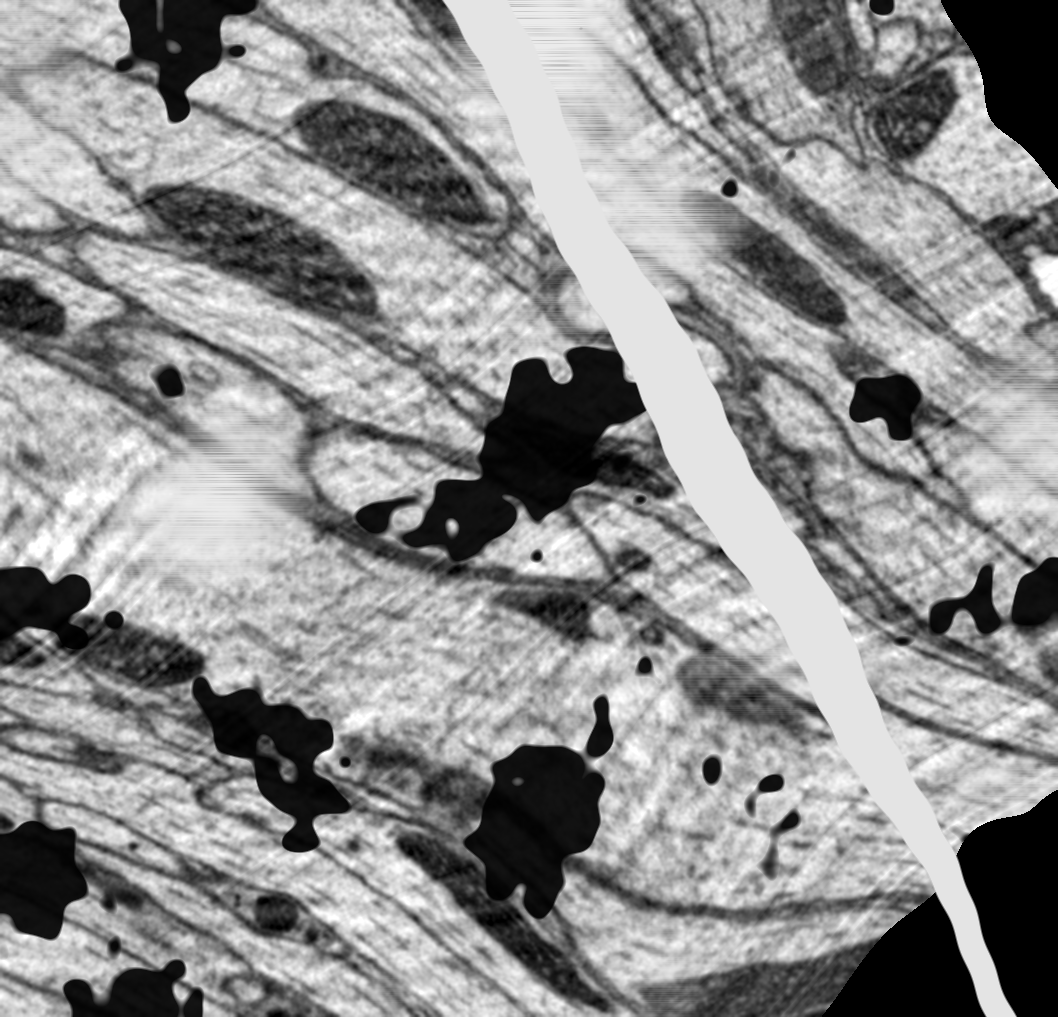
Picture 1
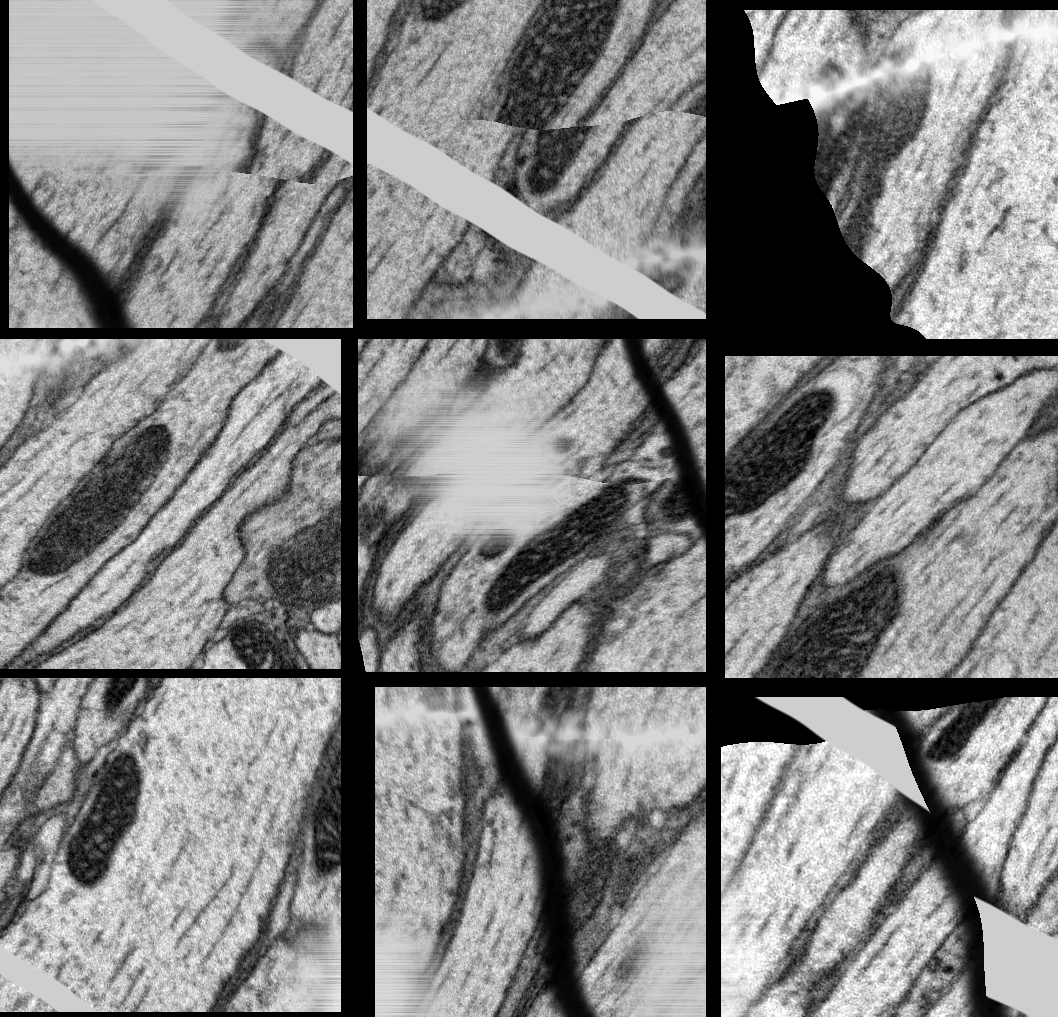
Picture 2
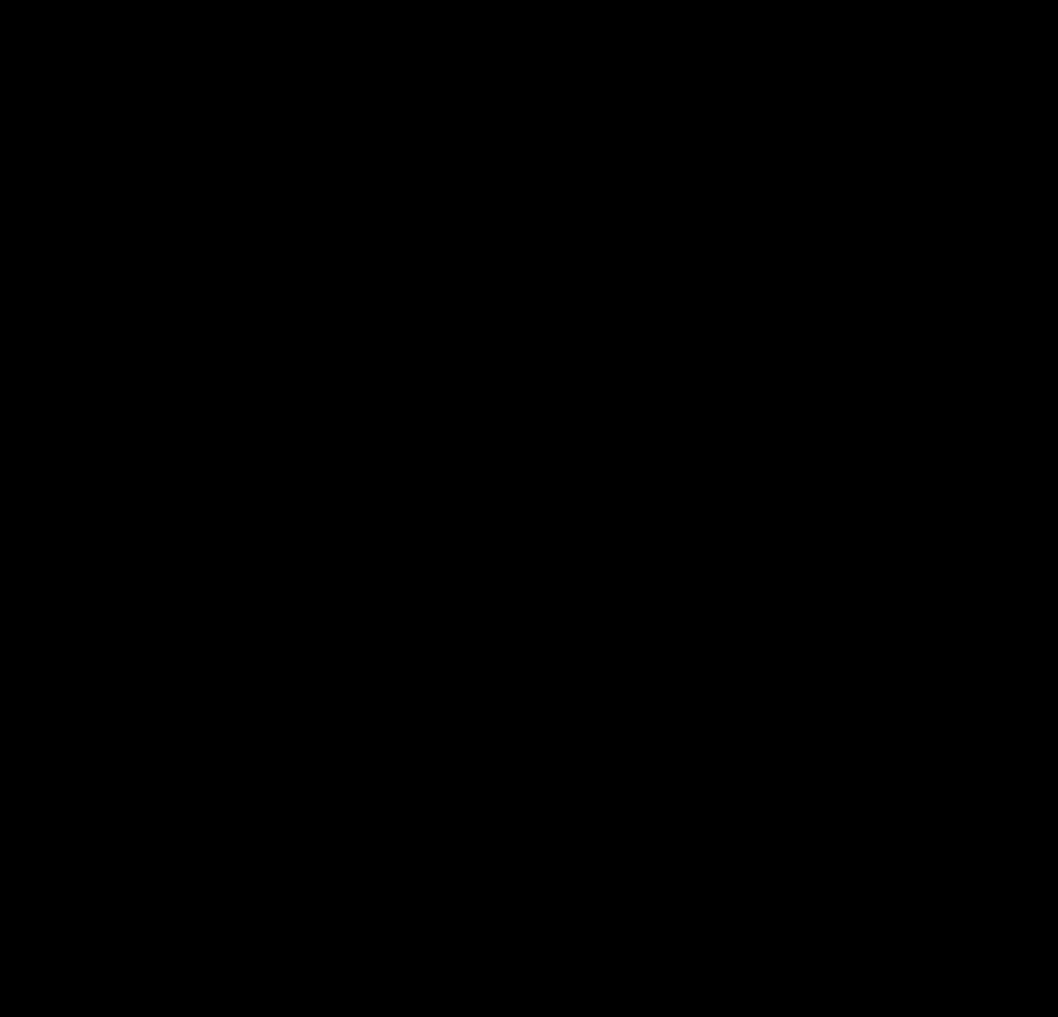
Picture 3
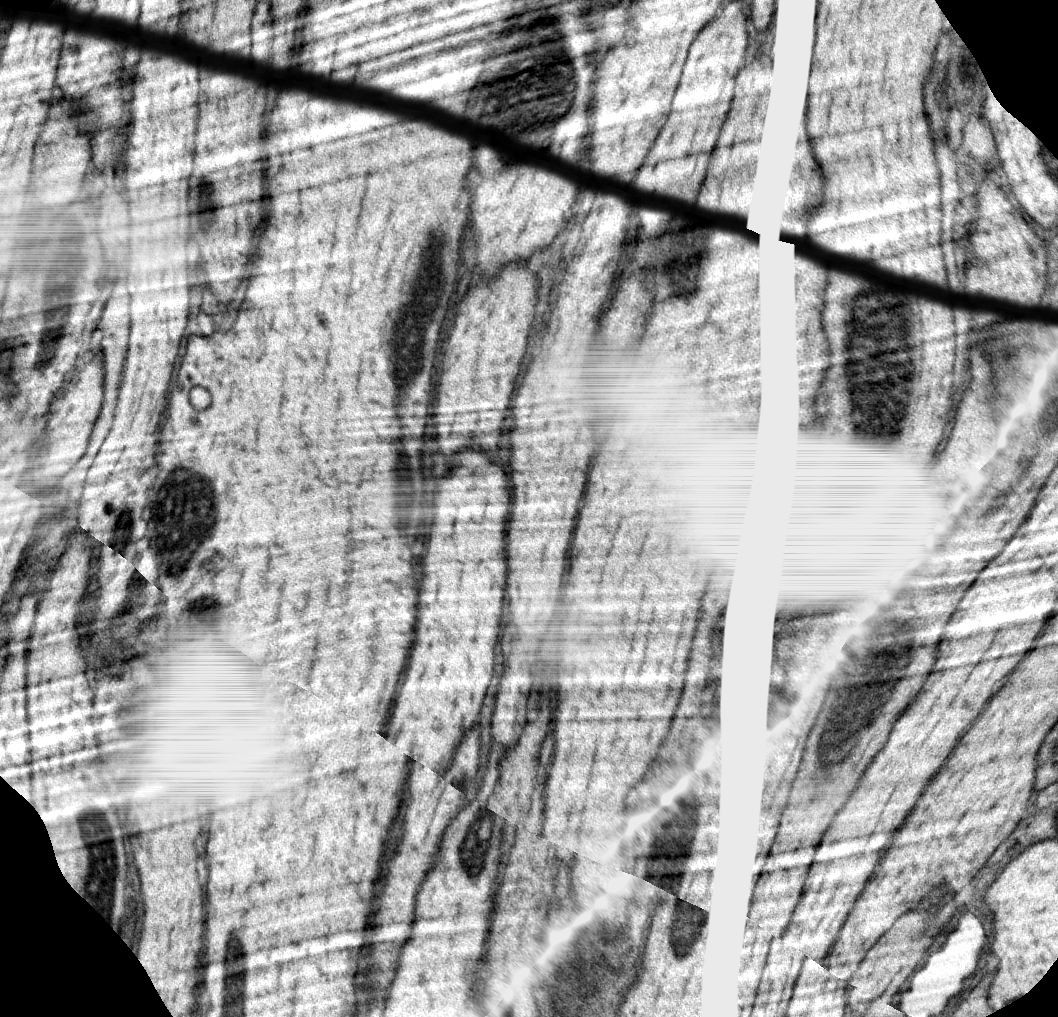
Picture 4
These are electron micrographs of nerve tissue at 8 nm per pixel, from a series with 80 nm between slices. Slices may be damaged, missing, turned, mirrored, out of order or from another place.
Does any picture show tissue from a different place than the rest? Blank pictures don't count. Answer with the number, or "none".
none

